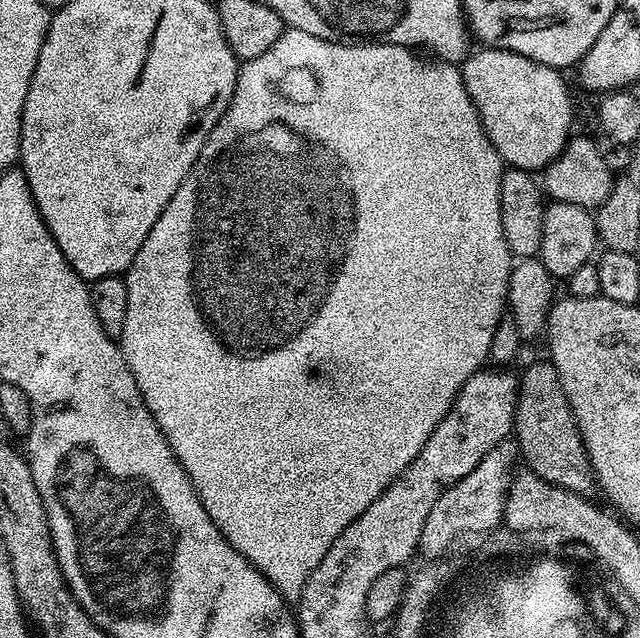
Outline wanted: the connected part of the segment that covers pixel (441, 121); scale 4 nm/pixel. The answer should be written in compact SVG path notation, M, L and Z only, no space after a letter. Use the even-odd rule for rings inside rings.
M290 28L284 29L283 34L269 48L269 52L261 52L261 56L248 58L239 67L237 84L233 92L233 100L227 111L221 116L221 120L213 128L213 132L205 140L205 148L201 148L201 156L193 164L189 176L173 192L173 200L165 204L165 212L153 224L145 244L137 252L133 264L125 272L127 291L129 292L129 308L125 308L125 328L121 339L123 358L129 364L133 372L133 380L137 380L137 388L143 397L143 403L149 408L149 412L157 420L159 431L167 437L167 443L173 448L177 460L185 468L189 480L195 486L197 496L209 512L213 524L225 536L228 544L241 556L245 556L247 562L254 564L266 578L271 581L283 595L298 600L309 576L313 576L313 568L325 560L325 552L333 548L333 540L409 468L409 464L425 448L425 440L433 436L433 428L441 424L445 412L453 404L457 392L478 370L484 369L488 361L487 353L493 344L493 332L497 332L497 324L505 316L508 309L507 285L510 283L510 274L513 265L513 256L505 244L505 236L501 228L501 176L505 169L503 158L498 154L497 148L489 140L486 130L479 119L477 108L471 102L470 94L462 80L460 67L455 64L434 64L435 66L423 66L414 49L406 46L390 46L387 42L364 42L362 44L348 44L346 42L330 42L321 40L317 36L309 36L309 32L301 32ZM475 256L491 256L495 258L495 266L487 262L487 270L495 270L491 278L487 274L475 274ZM499 258L503 258L503 274L499 274ZM483 294L487 294L487 302L499 302L502 310L475 310L475 298L483 302Z

